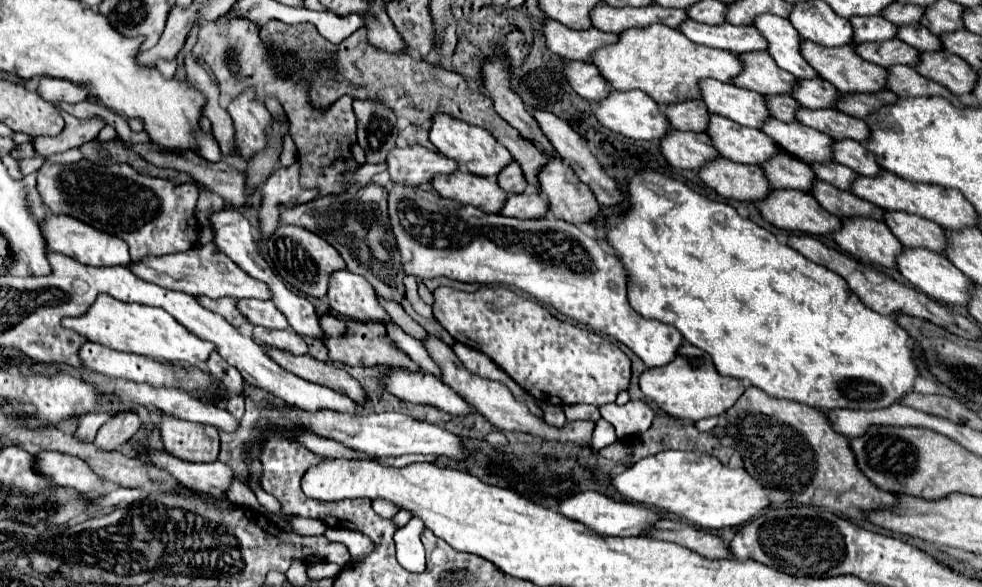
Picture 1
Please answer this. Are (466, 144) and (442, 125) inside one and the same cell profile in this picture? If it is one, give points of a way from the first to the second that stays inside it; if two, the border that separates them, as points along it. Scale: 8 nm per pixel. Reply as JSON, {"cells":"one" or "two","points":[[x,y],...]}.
{"cells":"one","points":[[459,138]]}

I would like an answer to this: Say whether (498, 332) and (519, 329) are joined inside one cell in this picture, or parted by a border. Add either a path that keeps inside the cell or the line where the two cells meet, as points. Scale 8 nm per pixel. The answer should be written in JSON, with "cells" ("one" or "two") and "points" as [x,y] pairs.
{"cells":"one","points":[[513,336]]}

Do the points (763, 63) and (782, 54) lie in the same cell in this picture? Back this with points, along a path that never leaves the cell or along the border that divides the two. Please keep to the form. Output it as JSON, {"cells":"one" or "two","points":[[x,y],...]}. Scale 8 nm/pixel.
{"cells":"two","points":[[767,51],[776,62],[776,65],[780,66],[780,69],[789,71],[797,77],[798,81]]}

